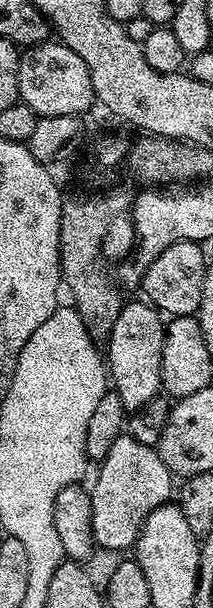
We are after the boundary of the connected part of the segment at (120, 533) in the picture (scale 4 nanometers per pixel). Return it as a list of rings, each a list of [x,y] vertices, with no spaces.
[[[129,434],[116,438],[112,450],[108,450],[97,468],[94,488],[89,489],[94,542],[99,549],[122,554],[138,543],[138,532],[152,510],[171,499],[176,480],[157,447],[144,445]]]

